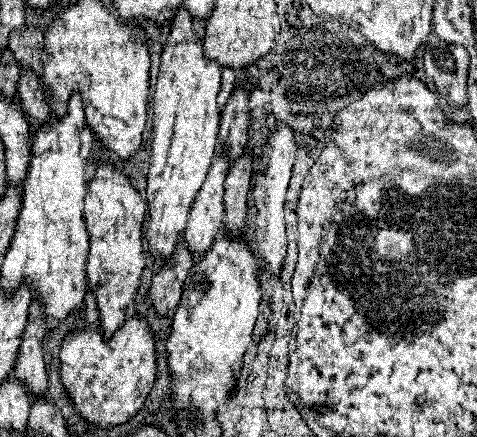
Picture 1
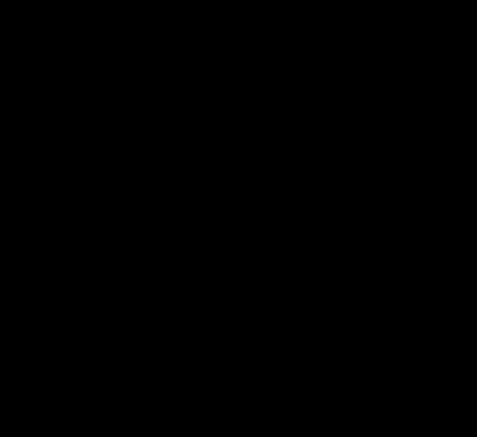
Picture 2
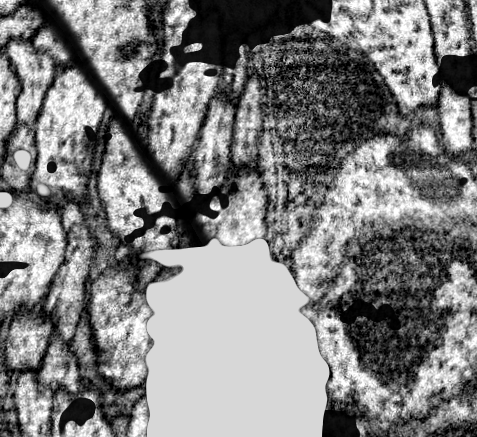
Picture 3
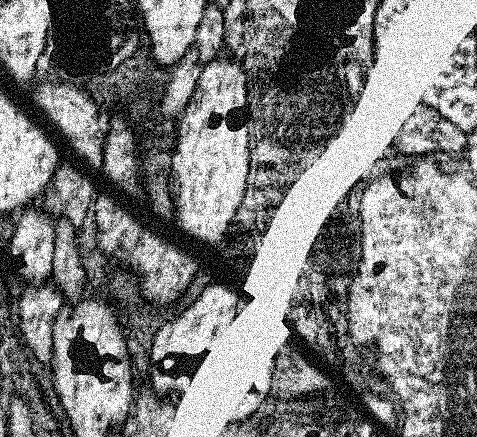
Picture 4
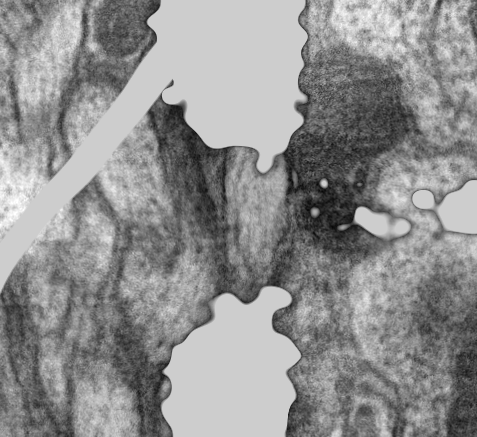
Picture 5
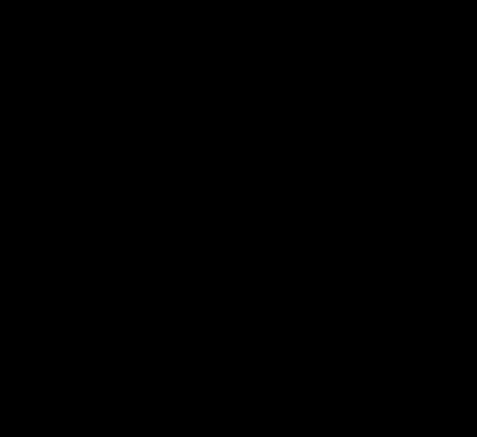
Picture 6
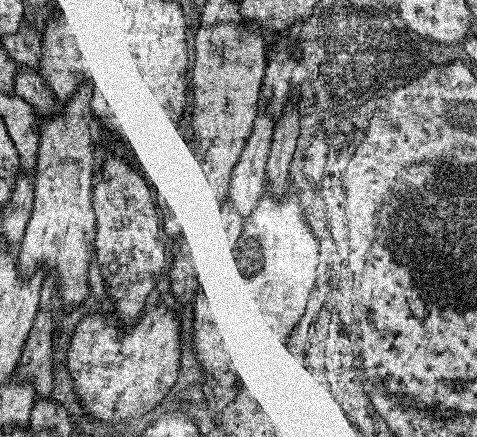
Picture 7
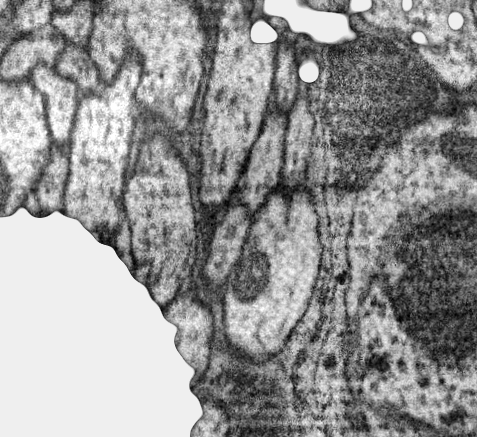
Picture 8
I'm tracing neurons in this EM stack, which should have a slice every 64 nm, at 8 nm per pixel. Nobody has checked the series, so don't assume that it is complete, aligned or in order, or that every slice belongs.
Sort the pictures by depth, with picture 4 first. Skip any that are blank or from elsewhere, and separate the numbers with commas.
4, 5, 3, 8, 7, 1

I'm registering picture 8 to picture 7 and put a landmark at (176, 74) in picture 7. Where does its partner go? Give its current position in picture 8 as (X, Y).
(188, 92)

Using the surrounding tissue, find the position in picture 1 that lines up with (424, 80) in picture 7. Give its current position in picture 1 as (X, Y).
(382, 106)

